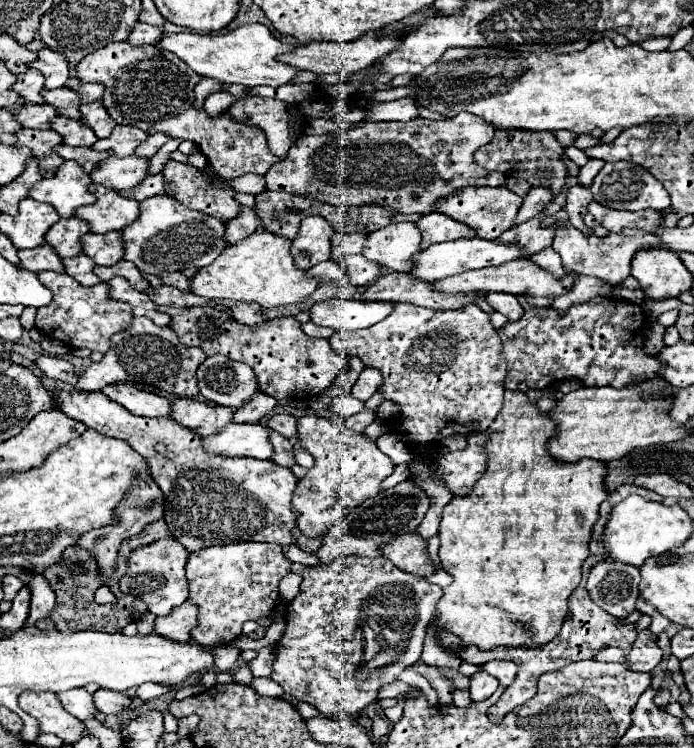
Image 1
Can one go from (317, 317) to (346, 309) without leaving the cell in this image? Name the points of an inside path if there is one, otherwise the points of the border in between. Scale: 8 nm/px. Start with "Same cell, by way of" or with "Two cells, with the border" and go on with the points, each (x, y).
Same cell, by way of (332, 310)

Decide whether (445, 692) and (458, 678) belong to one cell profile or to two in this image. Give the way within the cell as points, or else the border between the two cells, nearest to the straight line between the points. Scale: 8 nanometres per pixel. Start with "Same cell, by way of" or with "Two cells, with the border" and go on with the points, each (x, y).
Two cells, with the border (440, 671), (442, 676), (445, 676), (445, 678), (449, 678), (450, 680), (452, 680), (453, 684), (455, 685), (455, 689)

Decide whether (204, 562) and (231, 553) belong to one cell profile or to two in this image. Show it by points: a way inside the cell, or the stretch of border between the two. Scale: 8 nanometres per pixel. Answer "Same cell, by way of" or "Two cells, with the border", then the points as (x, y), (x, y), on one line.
Same cell, by way of (217, 560)

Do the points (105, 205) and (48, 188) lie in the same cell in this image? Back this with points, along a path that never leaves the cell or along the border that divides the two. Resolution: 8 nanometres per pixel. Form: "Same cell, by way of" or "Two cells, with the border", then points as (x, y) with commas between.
Two cells, with the border (75, 217), (76, 210), (78, 208), (96, 203), (97, 198), (95, 197), (95, 194), (92, 194), (89, 191), (89, 187), (93, 183)

